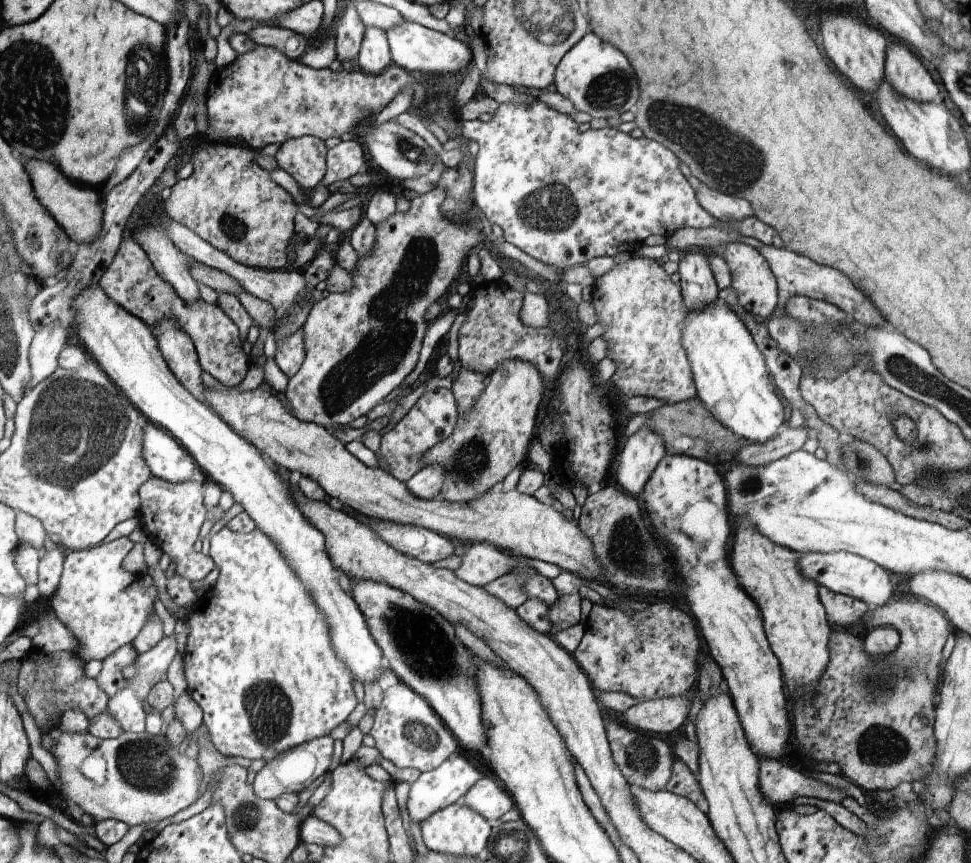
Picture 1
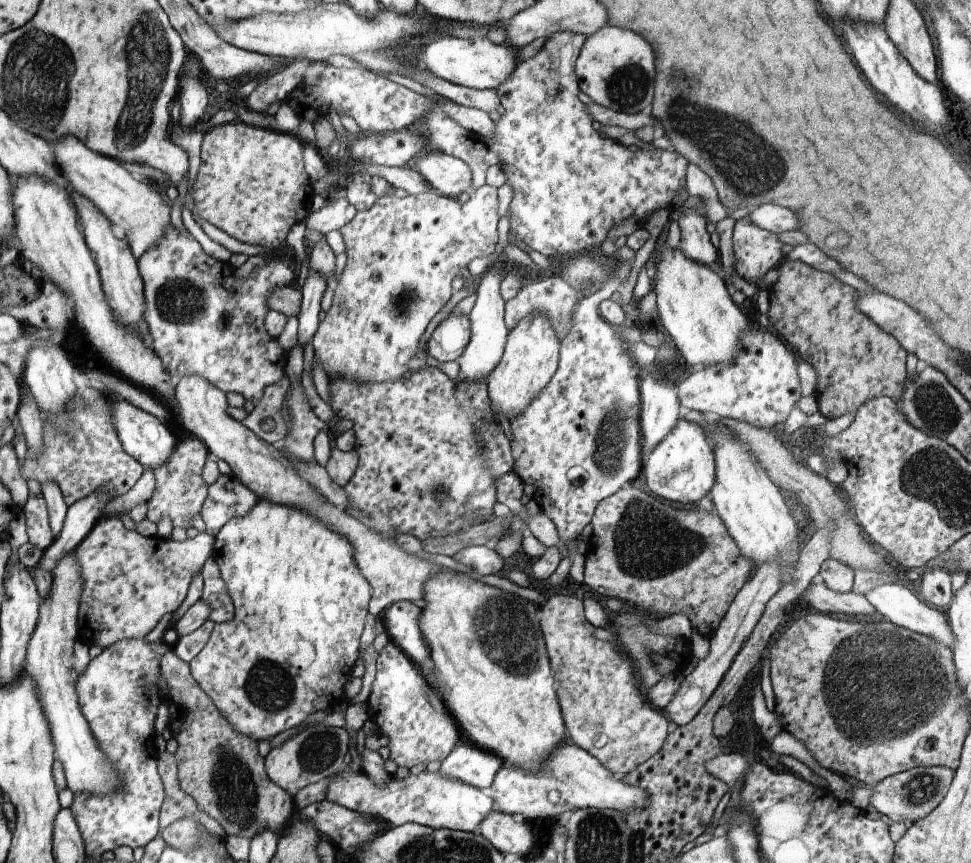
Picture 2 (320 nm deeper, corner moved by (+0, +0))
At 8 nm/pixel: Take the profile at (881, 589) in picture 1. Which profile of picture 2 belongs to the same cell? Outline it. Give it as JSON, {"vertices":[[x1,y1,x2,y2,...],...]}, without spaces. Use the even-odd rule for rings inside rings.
{"vertices":[[891,582,876,588,875,591,868,592,866,597,872,603,875,610,878,610,890,622,914,631,915,633,933,638,939,643,950,647,951,650,955,646,955,636,951,626,947,622,946,614,930,608,927,602,916,597,911,590,911,586]]}

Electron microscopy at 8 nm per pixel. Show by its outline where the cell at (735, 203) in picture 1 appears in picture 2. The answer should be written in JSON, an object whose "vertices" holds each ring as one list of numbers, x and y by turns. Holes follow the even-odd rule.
{"vertices":[[768,202,756,207,748,218,754,225,774,234,782,234,782,232,788,232,788,230,798,230,798,224,800,224,798,216,790,208,768,204]]}

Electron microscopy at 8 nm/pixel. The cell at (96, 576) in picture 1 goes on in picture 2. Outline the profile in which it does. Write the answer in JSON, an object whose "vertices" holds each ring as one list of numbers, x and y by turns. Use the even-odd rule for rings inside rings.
{"vertices":[[104,516,92,527,86,538,74,552,81,564,85,587,81,596,80,631,82,640,87,644,98,644,103,650,122,639,141,639,168,614,174,613,188,594,190,582,200,574,204,562,210,559,210,552,216,549,214,538,206,531,184,541,165,539,158,534,153,537,142,536,135,530,128,530,120,516]]}

